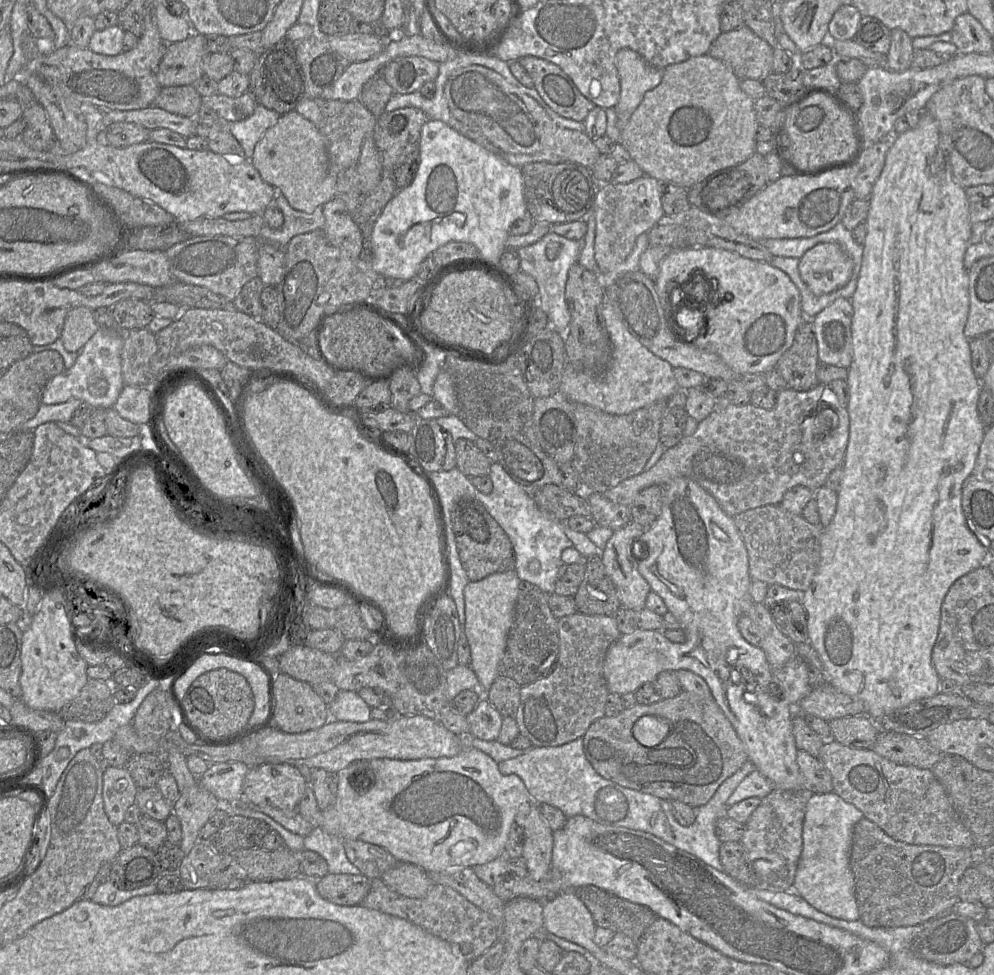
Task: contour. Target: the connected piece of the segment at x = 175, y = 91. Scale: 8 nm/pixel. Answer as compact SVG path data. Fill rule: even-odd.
M193 85L162 87L152 106L180 116L195 118L202 106L202 96Z

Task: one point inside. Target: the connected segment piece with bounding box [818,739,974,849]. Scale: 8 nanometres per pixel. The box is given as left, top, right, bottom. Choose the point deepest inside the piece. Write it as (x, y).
(909, 804)

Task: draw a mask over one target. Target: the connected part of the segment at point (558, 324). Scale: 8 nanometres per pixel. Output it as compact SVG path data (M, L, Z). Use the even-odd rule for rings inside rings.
M551 231L536 243L517 250L521 270L531 275L538 284L538 305L547 314L551 327L564 337L564 341L571 322L571 314L565 299L568 271L578 262L581 248L582 239L567 239Z

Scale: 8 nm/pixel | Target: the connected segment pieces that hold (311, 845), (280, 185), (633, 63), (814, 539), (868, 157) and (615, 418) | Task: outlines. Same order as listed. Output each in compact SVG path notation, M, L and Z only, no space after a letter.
M314 827L304 836L304 849L321 855L327 862L329 874L361 875L360 870L348 860L341 839L322 827Z
M295 110L279 117L277 123L268 128L257 142L253 156L249 159L261 178L277 192L286 197L295 210L311 213L319 205L325 205L336 197L336 175L330 171L325 139L319 128Z
M622 48L617 52L615 65L620 79L620 98L614 109L618 115L631 116L645 93L659 85L664 69L649 65L630 48Z
M779 504L746 510L733 516L748 553L748 571L752 580L806 591L820 561L821 525L812 525L802 515L786 511Z
M891 137L867 144L857 164L851 169L849 178L855 199L868 199L873 185L885 164Z
M668 400L656 401L624 415L609 414L587 404L571 404L576 426L571 463L586 492L602 494L644 471L647 461L660 444L660 428L669 409Z

